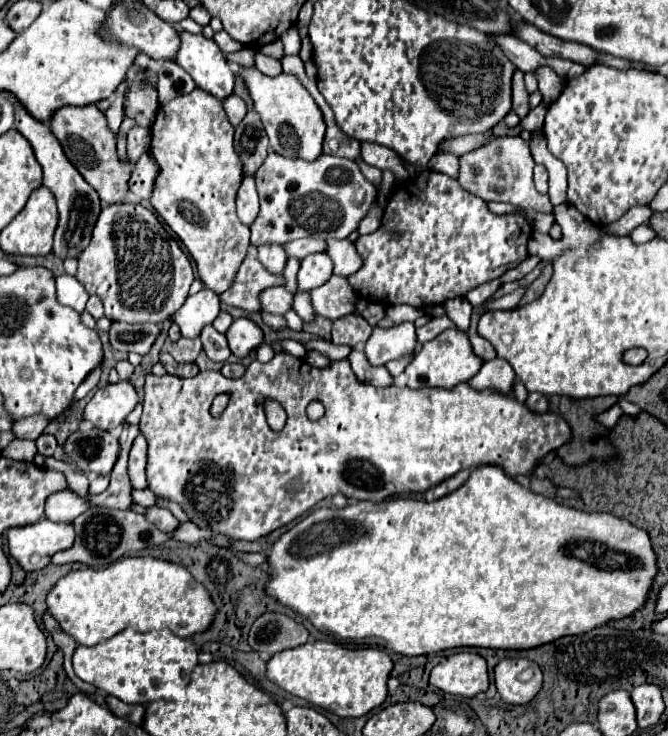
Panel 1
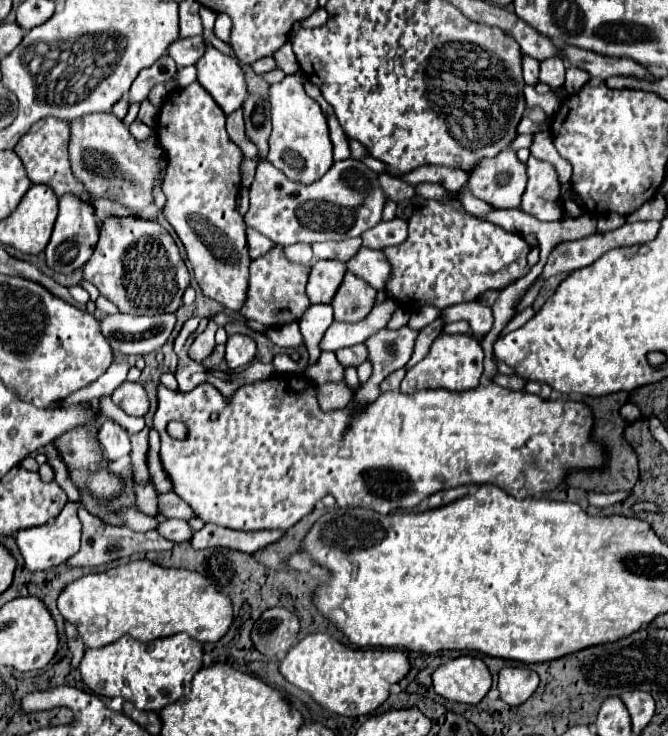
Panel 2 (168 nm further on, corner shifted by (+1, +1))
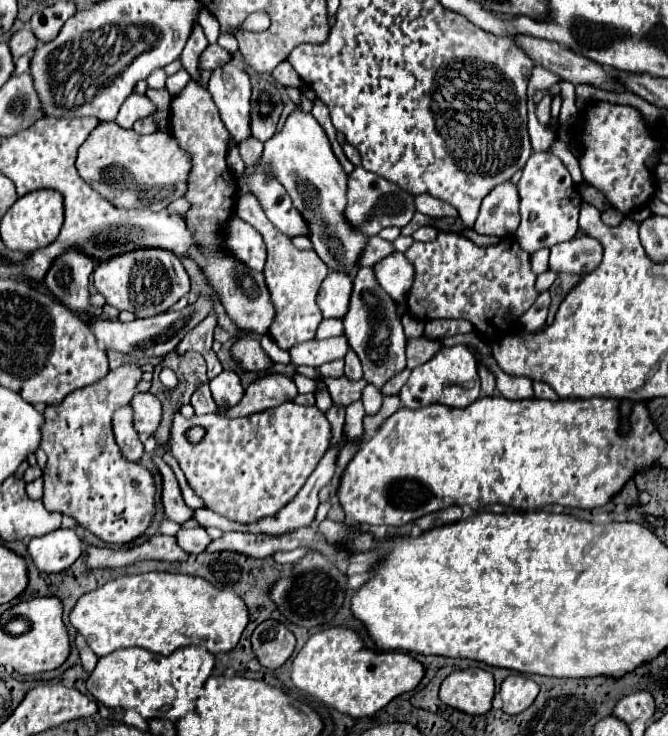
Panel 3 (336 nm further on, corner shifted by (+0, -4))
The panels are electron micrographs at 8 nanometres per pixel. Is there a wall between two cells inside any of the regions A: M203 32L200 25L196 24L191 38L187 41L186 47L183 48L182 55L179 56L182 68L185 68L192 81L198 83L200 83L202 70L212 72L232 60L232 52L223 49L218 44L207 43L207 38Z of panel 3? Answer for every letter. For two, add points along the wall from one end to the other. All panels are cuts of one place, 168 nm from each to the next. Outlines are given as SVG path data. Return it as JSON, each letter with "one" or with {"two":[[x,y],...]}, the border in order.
{"A":{"two":[[210,44],[199,57],[199,68],[201,70]]}}

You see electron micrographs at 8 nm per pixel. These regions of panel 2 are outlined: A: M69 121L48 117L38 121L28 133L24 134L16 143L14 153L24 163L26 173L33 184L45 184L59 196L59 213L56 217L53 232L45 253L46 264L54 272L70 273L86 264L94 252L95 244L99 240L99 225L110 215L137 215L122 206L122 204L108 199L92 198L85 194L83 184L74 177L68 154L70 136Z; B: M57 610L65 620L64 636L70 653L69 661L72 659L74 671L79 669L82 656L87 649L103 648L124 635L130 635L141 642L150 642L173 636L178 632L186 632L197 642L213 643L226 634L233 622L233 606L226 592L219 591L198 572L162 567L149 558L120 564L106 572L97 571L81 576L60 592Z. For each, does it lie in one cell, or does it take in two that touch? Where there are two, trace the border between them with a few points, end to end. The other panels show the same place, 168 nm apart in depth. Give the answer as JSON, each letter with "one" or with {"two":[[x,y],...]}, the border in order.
{"A":{"two":[[59,196],[62,193],[73,192],[89,201],[100,223]]},"B":{"two":[[65,623],[69,622],[76,629],[87,648]]}}

